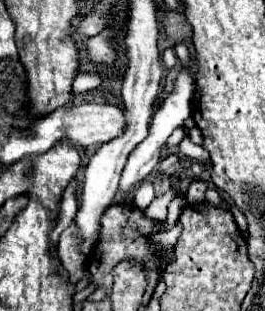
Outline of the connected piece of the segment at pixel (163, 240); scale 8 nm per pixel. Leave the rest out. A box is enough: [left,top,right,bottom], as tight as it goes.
[152,222,182,248]

